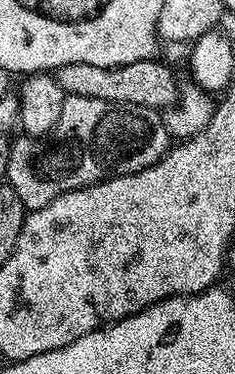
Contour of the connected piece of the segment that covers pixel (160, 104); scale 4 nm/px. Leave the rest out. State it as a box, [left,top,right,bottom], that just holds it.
[56,58,180,110]

